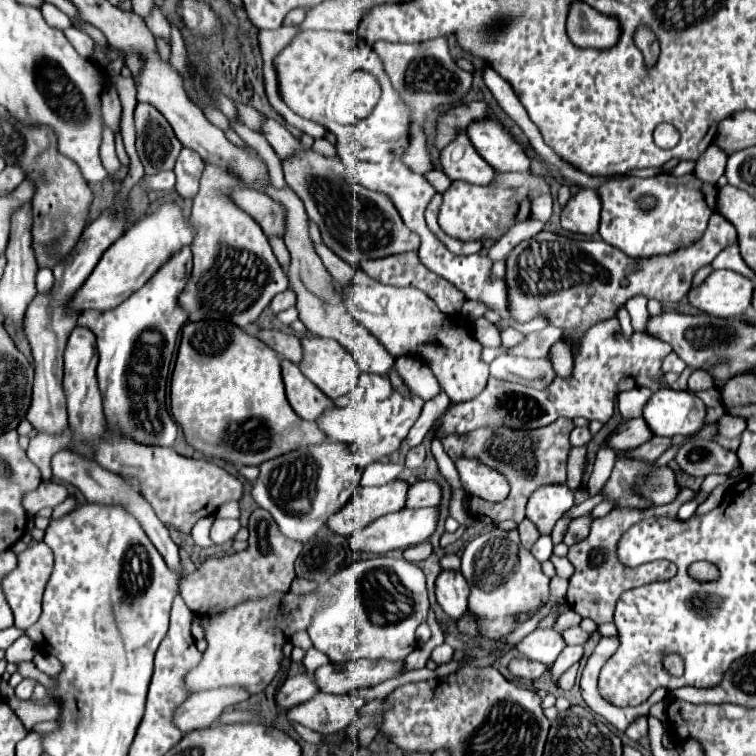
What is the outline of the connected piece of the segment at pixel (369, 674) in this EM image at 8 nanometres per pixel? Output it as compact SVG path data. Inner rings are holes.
M350 661L328 663L314 671L314 681L324 693L350 693L364 687L374 687L390 677L396 677L402 663L390 661Z

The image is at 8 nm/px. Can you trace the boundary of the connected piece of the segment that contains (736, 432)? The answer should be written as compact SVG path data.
M726 413L718 419L718 435L720 437L740 437L744 429L746 429L746 423L742 417L738 419L738 417L732 417Z

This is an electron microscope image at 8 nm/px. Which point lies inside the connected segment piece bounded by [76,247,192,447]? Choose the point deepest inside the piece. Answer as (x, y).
(136, 340)

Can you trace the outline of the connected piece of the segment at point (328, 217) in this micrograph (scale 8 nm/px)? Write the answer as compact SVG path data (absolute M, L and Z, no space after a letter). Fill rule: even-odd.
M302 149L294 159L284 161L282 167L288 187L302 199L308 217L320 227L324 245L346 263L360 265L364 259L380 259L420 249L420 237L400 221L400 213L396 213L392 201L348 181L338 157L320 157L312 149Z

